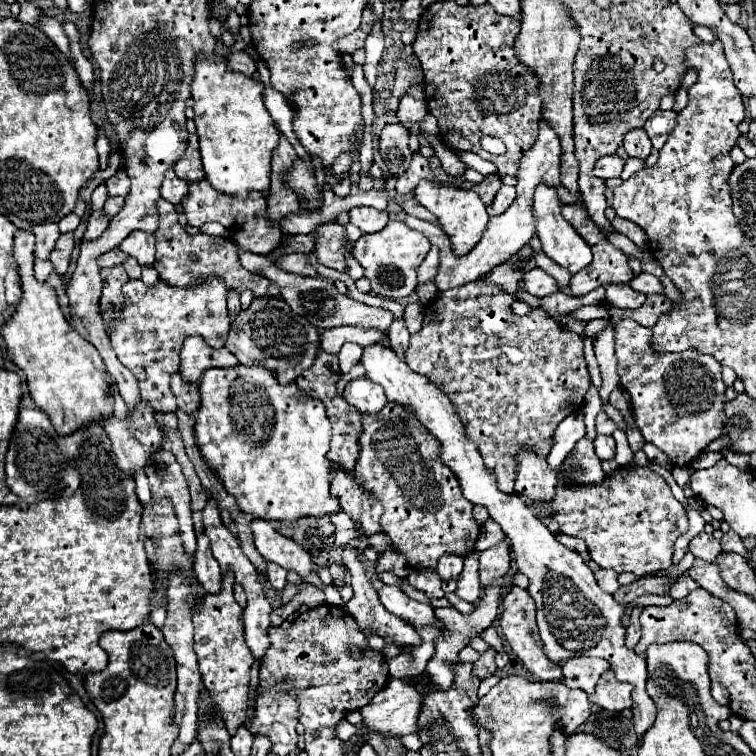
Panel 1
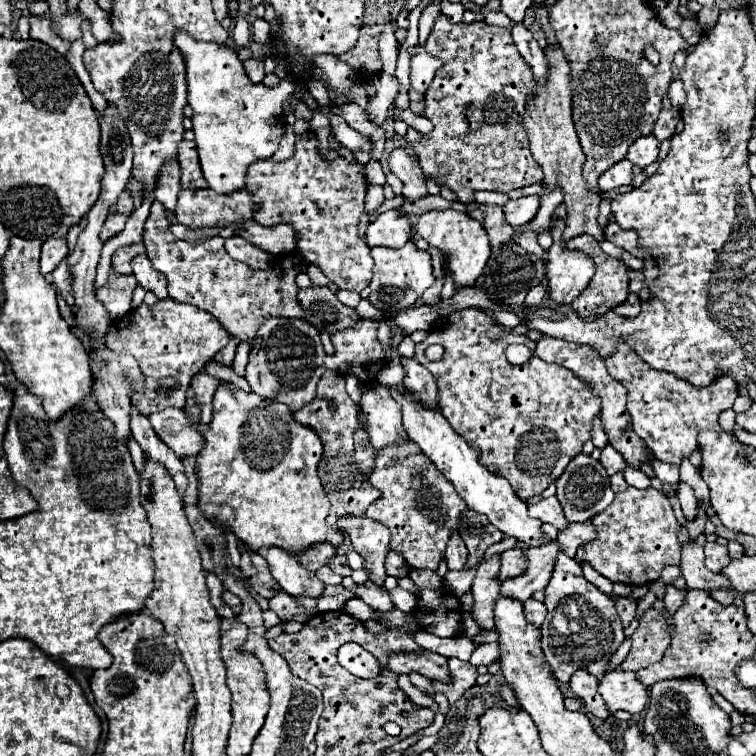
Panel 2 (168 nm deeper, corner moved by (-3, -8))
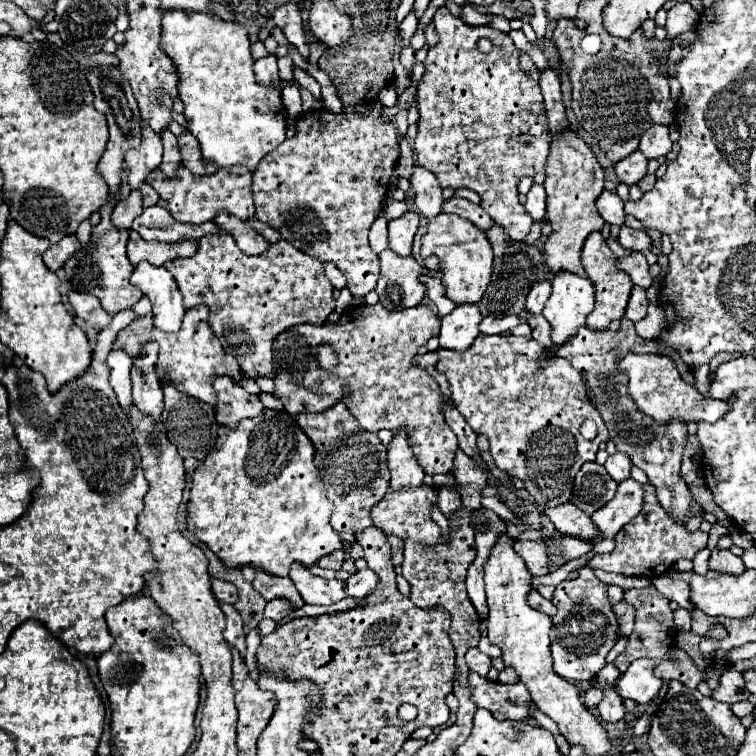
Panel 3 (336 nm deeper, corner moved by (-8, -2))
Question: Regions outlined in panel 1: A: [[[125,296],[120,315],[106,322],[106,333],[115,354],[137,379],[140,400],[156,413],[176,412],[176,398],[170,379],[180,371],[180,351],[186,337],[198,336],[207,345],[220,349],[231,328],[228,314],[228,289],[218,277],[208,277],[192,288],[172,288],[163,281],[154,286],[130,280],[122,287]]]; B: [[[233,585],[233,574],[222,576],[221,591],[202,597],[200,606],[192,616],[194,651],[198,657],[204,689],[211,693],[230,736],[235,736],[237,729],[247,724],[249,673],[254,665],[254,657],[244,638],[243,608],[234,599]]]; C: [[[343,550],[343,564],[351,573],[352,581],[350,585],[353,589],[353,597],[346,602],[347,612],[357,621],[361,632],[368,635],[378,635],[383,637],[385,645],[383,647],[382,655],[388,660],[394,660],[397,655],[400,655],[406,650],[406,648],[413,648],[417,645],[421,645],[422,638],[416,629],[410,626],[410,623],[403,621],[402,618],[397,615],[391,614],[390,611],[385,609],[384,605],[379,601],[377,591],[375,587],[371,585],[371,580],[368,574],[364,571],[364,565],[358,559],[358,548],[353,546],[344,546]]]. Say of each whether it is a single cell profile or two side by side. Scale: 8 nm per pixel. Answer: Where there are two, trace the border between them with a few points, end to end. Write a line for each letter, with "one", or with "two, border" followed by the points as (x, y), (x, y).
A: one
B: one
C: one

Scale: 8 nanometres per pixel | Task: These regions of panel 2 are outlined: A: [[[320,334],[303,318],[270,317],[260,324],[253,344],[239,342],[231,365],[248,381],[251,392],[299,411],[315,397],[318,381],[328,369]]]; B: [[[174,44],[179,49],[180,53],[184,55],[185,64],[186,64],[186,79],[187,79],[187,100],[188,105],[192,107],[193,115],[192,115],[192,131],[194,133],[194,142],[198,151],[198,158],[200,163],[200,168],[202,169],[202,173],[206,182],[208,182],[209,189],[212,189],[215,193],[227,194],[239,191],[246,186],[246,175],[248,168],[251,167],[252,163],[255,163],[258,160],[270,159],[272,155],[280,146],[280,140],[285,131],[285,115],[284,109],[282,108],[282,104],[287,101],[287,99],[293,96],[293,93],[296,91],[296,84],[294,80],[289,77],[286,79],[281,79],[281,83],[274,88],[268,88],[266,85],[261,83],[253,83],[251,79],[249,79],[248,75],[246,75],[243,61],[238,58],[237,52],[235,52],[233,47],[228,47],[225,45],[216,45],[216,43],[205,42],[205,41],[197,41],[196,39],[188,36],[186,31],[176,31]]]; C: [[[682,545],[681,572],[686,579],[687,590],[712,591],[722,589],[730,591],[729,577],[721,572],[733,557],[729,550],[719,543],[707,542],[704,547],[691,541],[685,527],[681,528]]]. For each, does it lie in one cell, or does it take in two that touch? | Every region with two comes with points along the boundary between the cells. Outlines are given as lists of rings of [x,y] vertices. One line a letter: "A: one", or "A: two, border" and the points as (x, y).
A: two, border (251, 344), (245, 365), (245, 376)
B: one
C: two, border (703, 547), (705, 565), (714, 572), (720, 572)

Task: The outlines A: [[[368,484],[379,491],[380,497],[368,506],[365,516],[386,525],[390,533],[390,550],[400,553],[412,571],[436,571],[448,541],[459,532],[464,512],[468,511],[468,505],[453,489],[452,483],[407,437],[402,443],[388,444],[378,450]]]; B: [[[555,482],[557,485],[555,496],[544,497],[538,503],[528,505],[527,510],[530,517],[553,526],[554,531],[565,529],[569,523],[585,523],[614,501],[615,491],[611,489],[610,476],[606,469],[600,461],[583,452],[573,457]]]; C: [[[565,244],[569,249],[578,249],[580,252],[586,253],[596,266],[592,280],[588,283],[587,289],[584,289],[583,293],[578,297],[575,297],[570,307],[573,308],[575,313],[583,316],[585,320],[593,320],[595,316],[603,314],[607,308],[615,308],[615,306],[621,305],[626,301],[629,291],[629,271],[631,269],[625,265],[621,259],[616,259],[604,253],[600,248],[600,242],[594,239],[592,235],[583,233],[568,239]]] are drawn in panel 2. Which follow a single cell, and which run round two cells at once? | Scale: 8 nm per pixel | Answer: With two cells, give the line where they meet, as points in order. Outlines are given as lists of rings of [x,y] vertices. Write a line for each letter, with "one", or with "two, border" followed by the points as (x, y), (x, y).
A: one
B: two, border (555, 496), (564, 517), (569, 522)
C: one

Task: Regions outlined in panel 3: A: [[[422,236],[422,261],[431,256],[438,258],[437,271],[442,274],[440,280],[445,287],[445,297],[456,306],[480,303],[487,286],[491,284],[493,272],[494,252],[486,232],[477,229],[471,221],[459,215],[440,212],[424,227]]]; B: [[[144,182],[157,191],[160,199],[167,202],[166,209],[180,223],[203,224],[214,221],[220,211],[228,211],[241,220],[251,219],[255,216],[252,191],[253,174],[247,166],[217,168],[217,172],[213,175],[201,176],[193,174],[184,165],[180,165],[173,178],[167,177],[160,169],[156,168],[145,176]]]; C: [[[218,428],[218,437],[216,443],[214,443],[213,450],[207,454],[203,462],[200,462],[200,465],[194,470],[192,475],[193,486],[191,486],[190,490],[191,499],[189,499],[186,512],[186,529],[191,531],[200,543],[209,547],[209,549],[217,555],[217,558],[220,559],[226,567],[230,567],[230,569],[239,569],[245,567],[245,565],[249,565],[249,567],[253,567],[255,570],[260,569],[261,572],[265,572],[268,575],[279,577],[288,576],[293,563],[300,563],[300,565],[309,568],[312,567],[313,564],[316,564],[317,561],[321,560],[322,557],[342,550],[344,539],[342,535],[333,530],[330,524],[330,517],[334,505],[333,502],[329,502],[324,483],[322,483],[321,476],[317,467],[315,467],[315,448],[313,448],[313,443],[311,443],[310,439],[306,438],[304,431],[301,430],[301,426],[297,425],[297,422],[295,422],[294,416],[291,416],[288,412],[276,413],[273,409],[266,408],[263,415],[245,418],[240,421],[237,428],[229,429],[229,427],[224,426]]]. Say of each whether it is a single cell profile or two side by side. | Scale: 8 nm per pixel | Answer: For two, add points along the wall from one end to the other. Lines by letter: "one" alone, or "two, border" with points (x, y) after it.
A: one
B: one
C: one

